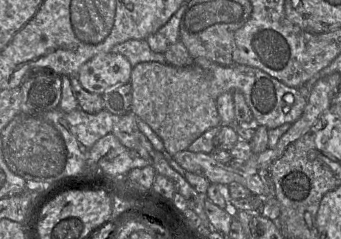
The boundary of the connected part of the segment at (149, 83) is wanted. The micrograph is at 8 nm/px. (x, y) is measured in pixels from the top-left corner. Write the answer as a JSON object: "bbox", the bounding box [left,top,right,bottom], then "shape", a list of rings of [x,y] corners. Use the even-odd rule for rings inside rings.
{"bbox":[130,58,307,156],"shape":[[[197,58],[195,65],[185,67],[158,62],[139,63],[132,69],[130,83],[132,87],[130,110],[152,128],[163,141],[165,151],[171,156],[188,150],[191,143],[204,132],[221,125],[216,101],[225,92],[240,91],[253,114],[254,123],[265,126],[267,129],[293,124],[300,118],[307,104],[307,98],[298,88],[289,87],[258,68],[237,63],[222,66],[209,63],[206,58]]]}

